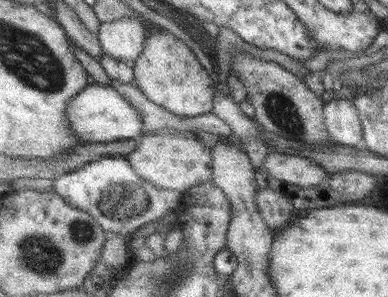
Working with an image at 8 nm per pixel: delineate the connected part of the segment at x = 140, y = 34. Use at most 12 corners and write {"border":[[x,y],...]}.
{"border":[[127,18],[103,23],[106,55],[135,63],[152,29]]}

